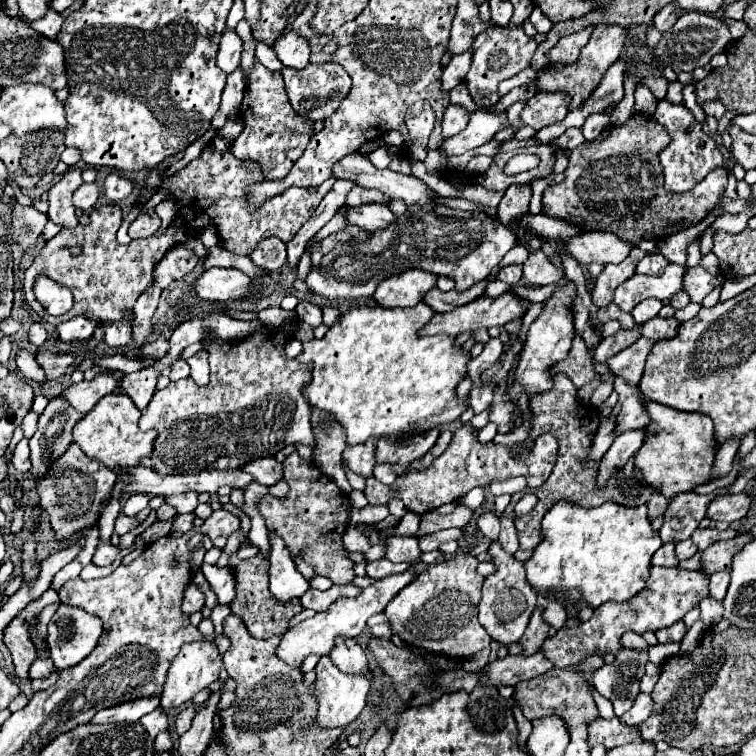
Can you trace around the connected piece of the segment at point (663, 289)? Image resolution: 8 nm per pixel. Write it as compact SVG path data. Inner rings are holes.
M668 265L664 275L648 277L648 275L634 275L624 281L614 295L614 303L622 311L632 311L642 299L656 297L660 301L670 299L674 294L683 289L683 279L686 269L678 265Z

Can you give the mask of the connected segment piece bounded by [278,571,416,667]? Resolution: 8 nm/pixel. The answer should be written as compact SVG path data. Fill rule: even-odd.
M404 571L400 575L388 575L380 581L374 581L370 587L362 589L362 593L354 599L336 599L326 611L316 613L312 619L306 619L302 623L298 623L296 627L292 627L288 633L284 633L282 643L278 645L278 657L282 661L288 661L296 667L302 665L302 661L308 655L328 655L328 649L332 649L332 641L336 635L346 635L346 637L356 637L362 633L362 629L366 627L366 621L370 615L374 613L382 613L388 605L388 601L392 601L400 589L404 589L408 583L412 583L416 579L414 571Z

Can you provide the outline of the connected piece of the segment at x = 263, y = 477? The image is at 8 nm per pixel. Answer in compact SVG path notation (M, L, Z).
M274 457L256 459L248 465L244 465L244 471L250 473L258 483L262 483L266 487L282 481L282 463L278 463Z

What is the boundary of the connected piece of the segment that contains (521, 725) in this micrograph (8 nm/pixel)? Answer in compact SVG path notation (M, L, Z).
M514 705L514 719L518 723L518 743L524 749L526 741L528 741L528 735L530 735L530 729L532 729L532 723L522 715L522 711L520 711L518 705Z

